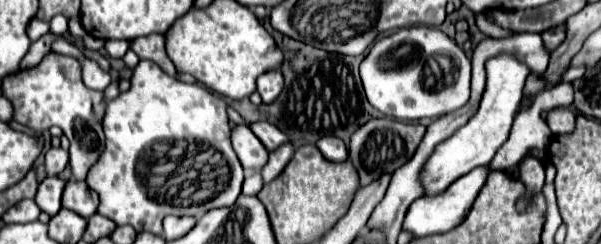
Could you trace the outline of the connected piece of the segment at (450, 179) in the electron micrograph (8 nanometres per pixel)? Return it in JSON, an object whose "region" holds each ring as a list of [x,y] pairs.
{"region":[[[499,54],[495,58],[489,58],[485,64],[485,70],[487,70],[487,86],[485,86],[479,110],[465,126],[455,130],[455,134],[449,140],[445,140],[443,144],[439,144],[439,148],[435,148],[435,152],[431,154],[431,160],[423,172],[423,184],[425,184],[425,188],[429,188],[427,190],[429,196],[443,192],[449,184],[453,184],[457,178],[469,174],[473,168],[489,164],[491,158],[495,156],[495,152],[509,138],[509,130],[519,112],[525,82],[527,82],[531,70],[515,54]]]}

